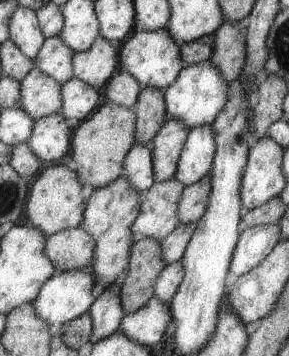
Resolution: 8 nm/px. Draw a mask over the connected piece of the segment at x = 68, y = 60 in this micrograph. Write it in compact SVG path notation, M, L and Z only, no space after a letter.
M54 36L46 39L42 51L38 53L36 65L44 73L48 73L52 79L63 84L75 78L74 55L76 52L66 45L62 37Z

